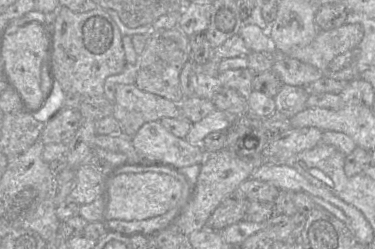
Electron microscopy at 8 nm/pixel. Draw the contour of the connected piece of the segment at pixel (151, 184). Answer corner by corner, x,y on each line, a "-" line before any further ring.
151,171
123,173
118,175
111,183
109,200
104,214
109,220
146,220
168,210
177,203
180,197
180,184
170,175

